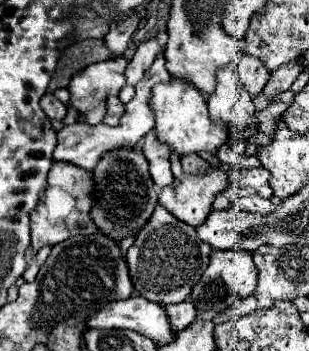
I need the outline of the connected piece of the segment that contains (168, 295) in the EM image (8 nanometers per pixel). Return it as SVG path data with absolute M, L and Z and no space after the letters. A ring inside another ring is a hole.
M157 204L149 222L141 228L141 232L137 232L137 238L125 258L135 290L143 298L167 306L171 302L183 302L191 294L191 288L207 268L209 252L211 246L197 238L193 226L179 222L173 214L169 214L169 210Z

